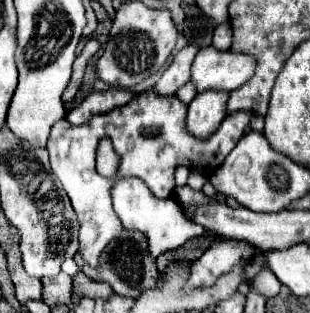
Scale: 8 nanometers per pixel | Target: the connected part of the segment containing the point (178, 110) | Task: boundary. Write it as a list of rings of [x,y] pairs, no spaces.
[[[148,88],[148,90],[138,92],[136,98],[132,98],[132,102],[128,102],[128,106],[120,106],[116,110],[110,110],[108,114],[98,114],[96,118],[92,118],[84,126],[72,126],[66,120],[60,120],[52,126],[52,132],[50,132],[50,138],[48,138],[50,166],[52,166],[52,172],[56,174],[56,178],[60,180],[62,188],[66,190],[66,194],[68,194],[72,206],[74,206],[74,212],[78,216],[78,222],[80,222],[80,254],[86,260],[86,264],[96,268],[104,246],[112,238],[116,238],[122,230],[122,222],[112,208],[112,196],[110,196],[112,182],[108,178],[100,176],[96,172],[96,166],[94,166],[96,164],[96,148],[98,148],[98,142],[102,138],[110,138],[112,144],[114,144],[114,152],[120,158],[120,176],[138,176],[156,194],[156,198],[168,198],[172,194],[172,188],[174,188],[176,166],[200,170],[206,176],[212,174],[226,160],[230,150],[236,146],[236,142],[248,132],[250,118],[252,118],[250,112],[232,112],[222,122],[222,126],[212,134],[212,138],[200,140],[200,138],[192,138],[192,136],[186,134],[186,126],[184,126],[186,114],[188,114],[188,106],[184,106],[176,96],[160,98],[160,94],[156,94],[152,88]]]

